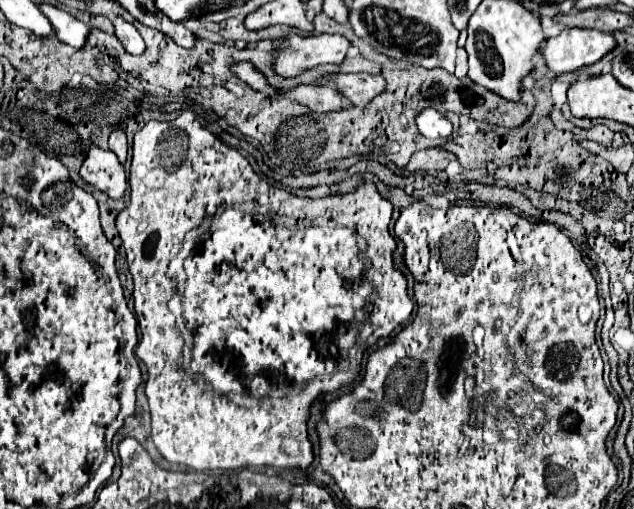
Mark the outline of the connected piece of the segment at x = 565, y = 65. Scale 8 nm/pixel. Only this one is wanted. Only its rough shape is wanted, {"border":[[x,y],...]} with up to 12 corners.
{"border":[[566,28],[540,54],[554,72],[598,62],[616,46],[612,34]]}

